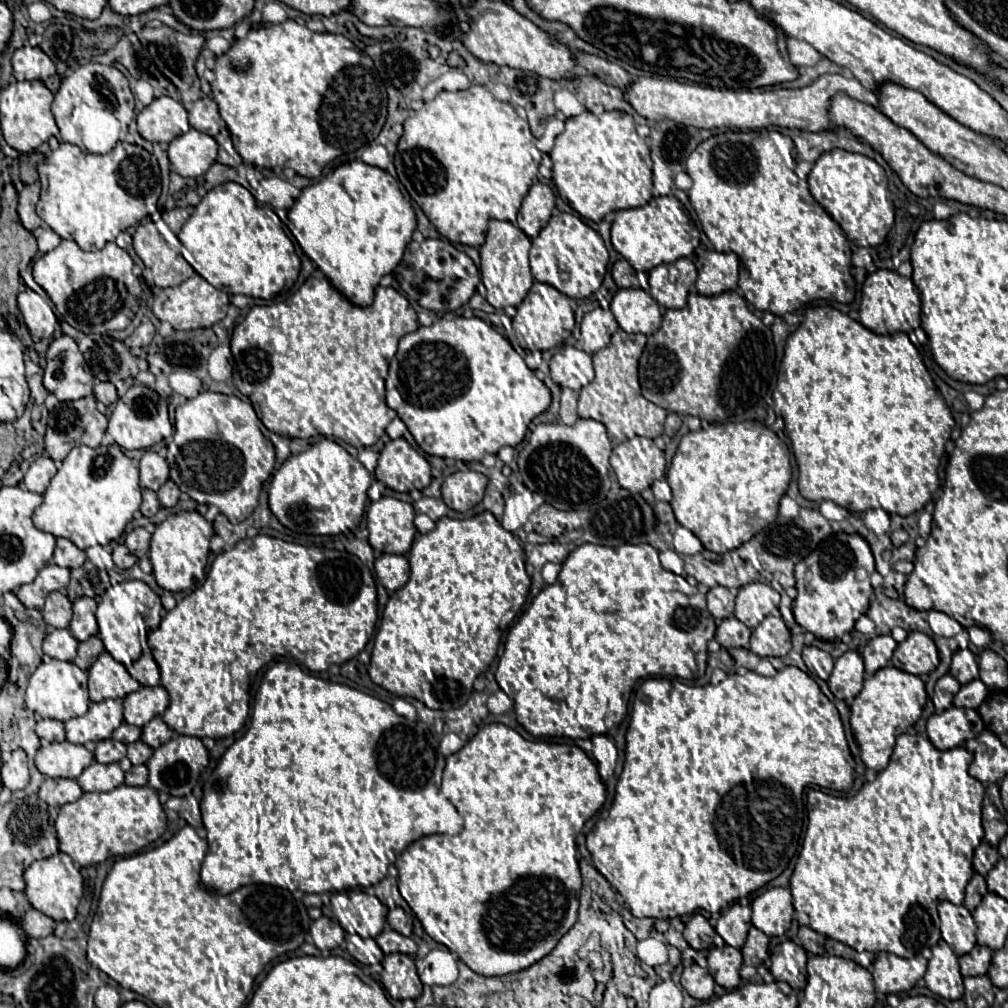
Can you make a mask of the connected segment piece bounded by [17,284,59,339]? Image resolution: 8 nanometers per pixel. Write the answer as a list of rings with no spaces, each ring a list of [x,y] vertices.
[[[23,284],[17,296],[17,303],[21,313],[23,313],[25,325],[29,327],[29,333],[33,337],[43,339],[43,337],[53,335],[59,320],[55,317],[53,309],[45,297],[41,297],[39,293],[35,293]]]

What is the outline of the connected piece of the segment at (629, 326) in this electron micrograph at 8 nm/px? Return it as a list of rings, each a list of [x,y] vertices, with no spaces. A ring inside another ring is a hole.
[[[619,289],[611,301],[611,311],[625,333],[653,335],[661,327],[661,307],[643,289]]]

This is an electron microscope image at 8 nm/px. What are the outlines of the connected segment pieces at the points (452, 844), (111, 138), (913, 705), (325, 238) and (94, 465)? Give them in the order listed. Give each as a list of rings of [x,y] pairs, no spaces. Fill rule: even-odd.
[[[491,723],[479,729],[479,733],[465,743],[465,747],[453,755],[447,757],[447,765],[443,771],[443,785],[441,793],[457,807],[459,815],[465,821],[465,827],[459,835],[427,835],[419,841],[411,843],[395,861],[398,873],[398,889],[403,899],[409,903],[411,911],[421,921],[427,935],[449,947],[451,953],[455,953],[469,969],[473,969],[479,975],[507,975],[521,969],[531,967],[539,959],[543,959],[547,953],[553,951],[553,947],[559,943],[559,939],[575,925],[577,921],[577,909],[579,909],[579,889],[581,889],[581,873],[577,865],[577,845],[575,838],[583,829],[585,821],[591,819],[597,809],[605,803],[605,785],[599,777],[597,765],[587,757],[583,749],[577,745],[561,745],[561,743],[545,743],[545,741],[527,741],[517,731],[503,723]]]
[[[85,63],[65,77],[55,95],[51,111],[63,141],[89,153],[109,153],[124,140],[130,122],[136,117],[135,99],[127,77],[113,65],[101,63]]]
[[[893,665],[879,669],[873,677],[865,679],[861,693],[851,705],[851,729],[861,749],[861,759],[877,773],[883,771],[891,759],[897,735],[905,733],[921,717],[927,703],[927,691],[917,675],[905,673]]]
[[[361,161],[340,164],[315,185],[305,187],[295,205],[289,209],[287,217],[289,231],[301,245],[303,253],[311,261],[315,261],[315,265],[323,271],[323,275],[333,283],[337,291],[341,291],[351,303],[359,307],[369,307],[369,303],[373,303],[375,287],[379,285],[383,275],[393,273],[417,228],[415,211],[411,203],[403,199],[399,183],[387,171]]]
[[[117,445],[91,449],[75,447],[61,463],[49,489],[43,493],[43,503],[33,513],[37,529],[55,537],[73,541],[81,551],[91,545],[109,545],[125,533],[127,523],[139,511],[141,487],[139,469],[123,455]]]

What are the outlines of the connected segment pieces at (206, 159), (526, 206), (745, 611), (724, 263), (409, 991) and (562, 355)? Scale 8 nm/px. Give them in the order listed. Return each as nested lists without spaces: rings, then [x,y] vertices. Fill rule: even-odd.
[[[189,129],[169,143],[170,170],[181,177],[199,177],[217,161],[217,143],[207,133]]]
[[[535,183],[523,199],[517,215],[517,225],[521,227],[521,231],[525,231],[527,237],[537,237],[541,227],[545,227],[545,223],[549,221],[553,207],[553,191],[545,183]]]
[[[747,583],[737,593],[735,617],[745,623],[749,629],[755,629],[761,619],[771,613],[777,613],[781,595],[765,583]]]
[[[705,251],[695,259],[697,281],[695,287],[701,295],[719,295],[723,291],[735,291],[739,281],[739,259],[735,253]]]
[[[393,953],[383,959],[381,983],[391,995],[391,999],[397,999],[397,1001],[417,999],[423,989],[413,959],[401,953]]]
[[[565,345],[551,359],[551,379],[561,387],[579,391],[581,387],[589,385],[595,377],[591,357],[593,355],[587,355],[577,347]]]

